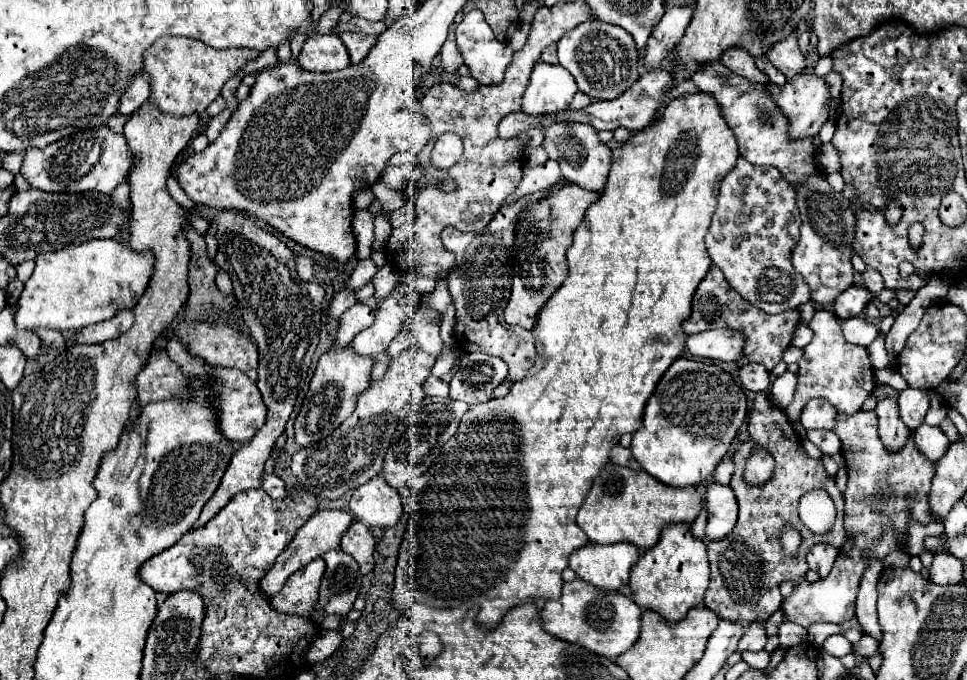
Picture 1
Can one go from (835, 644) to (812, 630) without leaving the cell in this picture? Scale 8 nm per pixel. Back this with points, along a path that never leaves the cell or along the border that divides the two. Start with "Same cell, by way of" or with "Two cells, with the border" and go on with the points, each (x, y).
Two cells, with the border (821, 649), (823, 643), (829, 636), (835, 634), (843, 634)

